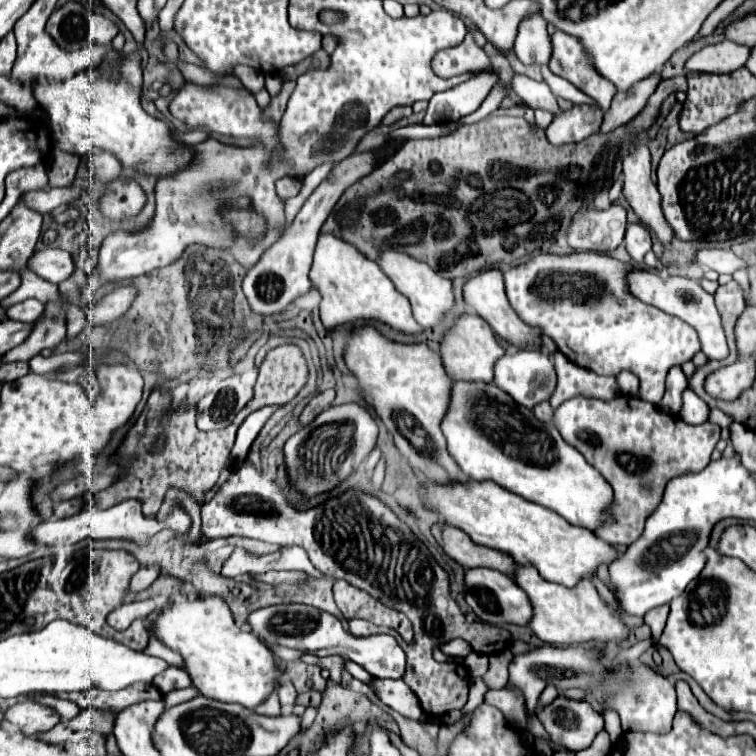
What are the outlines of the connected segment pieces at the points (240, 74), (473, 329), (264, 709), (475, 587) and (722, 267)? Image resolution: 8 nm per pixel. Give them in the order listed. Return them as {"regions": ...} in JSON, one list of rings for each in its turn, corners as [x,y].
{"regions":[[[[237,66],[237,68],[235,68],[235,76],[237,76],[237,78],[241,80],[241,84],[243,84],[249,92],[253,92],[253,94],[257,94],[259,90],[265,88],[265,78],[263,78],[263,74],[257,72],[257,70],[253,70],[253,68]]],[[[471,312],[461,314],[457,322],[443,334],[439,352],[445,370],[453,380],[465,378],[465,380],[483,380],[483,382],[493,382],[493,364],[497,358],[505,354],[505,350],[495,340],[489,324]]],[[[271,692],[267,702],[259,704],[257,708],[253,708],[255,712],[259,714],[265,714],[265,716],[279,716],[281,714],[281,706],[279,706],[279,698],[277,698],[277,692]]],[[[467,568],[465,570],[465,602],[471,610],[489,624],[519,624],[525,626],[531,620],[531,604],[527,594],[499,570],[491,568]]],[[[701,248],[695,252],[695,258],[705,268],[711,268],[719,274],[733,274],[737,268],[747,268],[747,264],[725,248]]]]}

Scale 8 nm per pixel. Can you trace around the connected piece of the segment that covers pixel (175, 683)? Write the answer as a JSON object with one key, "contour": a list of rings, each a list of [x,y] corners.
{"contour":[[[171,666],[171,668],[167,668],[163,674],[159,674],[159,678],[155,678],[153,684],[155,684],[163,694],[167,694],[167,692],[171,692],[171,690],[191,686],[191,678],[189,678],[189,674],[187,674],[183,668]]]}

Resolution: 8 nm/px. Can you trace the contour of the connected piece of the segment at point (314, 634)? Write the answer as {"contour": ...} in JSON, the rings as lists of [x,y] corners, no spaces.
{"contour":[[[275,604],[265,606],[249,614],[253,634],[265,644],[279,644],[287,648],[297,648],[305,652],[317,652],[321,648],[331,648],[331,654],[347,656],[349,660],[363,666],[369,674],[377,678],[401,678],[405,672],[405,654],[397,640],[389,634],[375,634],[367,638],[357,638],[341,626],[341,620],[329,612],[307,604]]]}

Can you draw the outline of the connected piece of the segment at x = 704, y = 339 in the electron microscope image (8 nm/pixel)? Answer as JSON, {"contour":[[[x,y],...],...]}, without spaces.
{"contour":[[[631,268],[625,276],[627,280],[627,288],[631,292],[633,298],[641,300],[643,304],[655,306],[665,314],[677,316],[683,322],[687,322],[689,326],[693,326],[699,334],[699,342],[701,342],[701,352],[709,358],[709,360],[723,360],[727,358],[727,340],[723,334],[723,326],[719,322],[719,312],[715,310],[715,302],[713,296],[709,292],[705,292],[699,282],[689,280],[689,278],[681,278],[681,276],[669,276],[669,278],[661,278],[659,274],[653,274],[653,270],[641,270],[641,268]]]}

